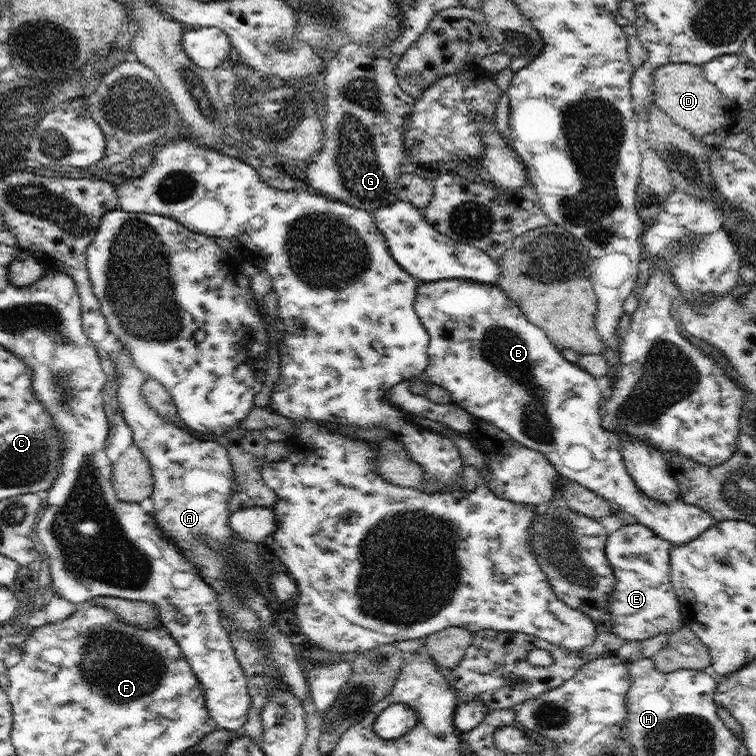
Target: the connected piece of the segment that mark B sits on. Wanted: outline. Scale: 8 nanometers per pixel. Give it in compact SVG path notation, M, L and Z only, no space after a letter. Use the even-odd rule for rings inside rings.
M458 279L436 280L428 284L419 284L418 296L416 296L414 308L416 314L419 316L420 322L422 322L429 334L429 345L427 348L428 367L426 367L423 374L430 383L439 384L444 390L448 391L452 398L452 402L456 405L460 405L476 418L489 420L489 422L495 424L500 430L507 432L512 440L532 450L541 452L564 481L582 484L582 486L589 488L592 492L598 494L598 496L602 496L602 498L610 504L618 505L619 511L634 516L640 524L651 528L660 538L667 540L672 547L678 546L679 544L686 544L694 540L696 536L700 536L702 532L708 530L708 528L717 523L715 518L708 514L708 512L705 512L702 508L686 504L684 501L680 500L680 498L674 502L656 502L643 492L640 492L640 489L636 486L636 483L632 480L632 477L628 474L627 468L625 467L622 452L619 448L621 444L619 438L616 434L612 434L610 431L603 430L602 428L602 400L604 398L600 393L600 388L594 376L588 374L588 372L577 364L565 360L562 353L559 353L559 350L554 348L554 344L550 342L550 338L548 338L538 326L526 322L526 316L520 312L520 308L516 306L516 302L510 299L499 287L496 285L480 284L470 280Z

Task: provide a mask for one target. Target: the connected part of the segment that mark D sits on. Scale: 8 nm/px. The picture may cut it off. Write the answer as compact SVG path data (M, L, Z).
M663 64L653 70L653 85L651 88L652 92L655 94L655 105L662 109L676 124L683 126L686 130L689 130L692 134L700 138L703 138L708 133L714 132L714 130L732 124L730 110L733 102L726 98L725 94L715 84L706 80L703 67L700 64Z

